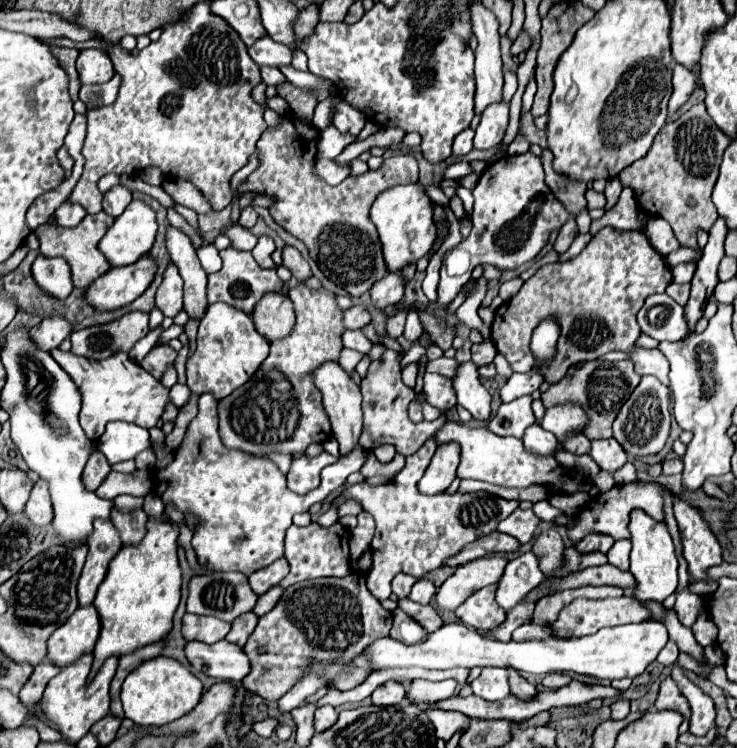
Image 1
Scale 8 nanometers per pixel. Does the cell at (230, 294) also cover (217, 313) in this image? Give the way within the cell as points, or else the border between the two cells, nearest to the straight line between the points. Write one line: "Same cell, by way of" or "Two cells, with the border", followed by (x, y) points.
Two cells, with the border (208, 305), (225, 302), (225, 304), (229, 304), (233, 308), (242, 310), (245, 314), (252, 315)

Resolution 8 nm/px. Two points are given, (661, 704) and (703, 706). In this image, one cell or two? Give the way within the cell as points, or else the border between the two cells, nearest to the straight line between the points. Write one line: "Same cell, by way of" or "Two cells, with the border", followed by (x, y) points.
Two cells, with the border (670, 676), (677, 683), (677, 686), (680, 688), (681, 694), (687, 699), (687, 702), (689, 703), (692, 712), (690, 721)

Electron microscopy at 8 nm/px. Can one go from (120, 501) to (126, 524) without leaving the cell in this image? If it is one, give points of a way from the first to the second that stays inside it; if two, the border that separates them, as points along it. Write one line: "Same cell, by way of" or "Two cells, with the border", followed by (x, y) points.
Two cells, with the border (114, 507), (117, 507), (119, 509), (119, 512), (122, 512), (123, 514), (132, 514), (135, 510), (138, 510), (139, 508), (143, 507)

